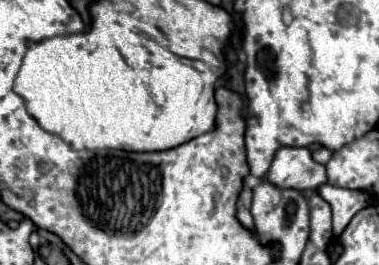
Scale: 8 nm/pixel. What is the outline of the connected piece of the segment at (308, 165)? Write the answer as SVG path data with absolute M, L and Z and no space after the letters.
M281 148L267 172L267 180L279 188L317 190L327 184L327 170L311 158L307 148Z

